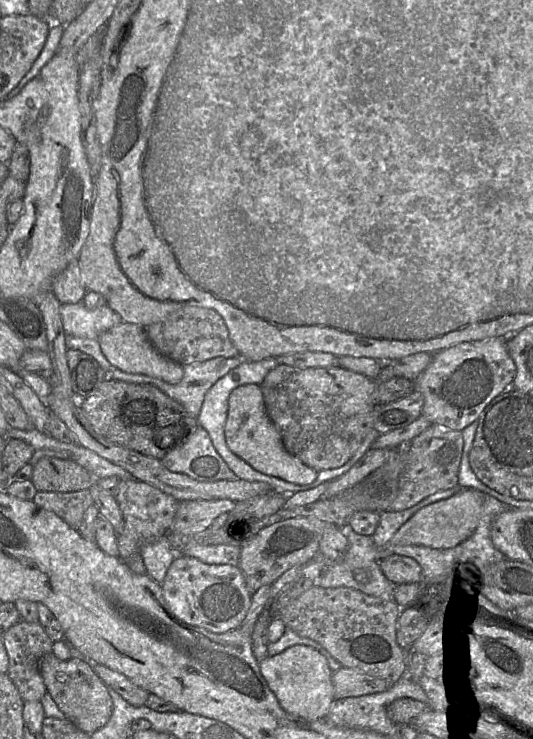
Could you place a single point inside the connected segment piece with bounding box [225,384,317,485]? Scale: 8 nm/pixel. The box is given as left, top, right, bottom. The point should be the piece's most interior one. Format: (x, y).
(250, 434)

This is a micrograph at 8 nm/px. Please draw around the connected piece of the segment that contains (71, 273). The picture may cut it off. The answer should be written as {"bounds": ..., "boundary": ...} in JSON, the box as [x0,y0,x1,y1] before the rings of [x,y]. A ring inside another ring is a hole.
{"bounds":[50,260,87,305],"boundary":[[[78,260],[53,279],[50,291],[62,305],[82,301],[87,289],[83,284]]]}

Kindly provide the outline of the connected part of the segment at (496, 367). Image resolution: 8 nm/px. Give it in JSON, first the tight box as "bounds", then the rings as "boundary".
{"bounds":[414,337,516,431],"boundary":[[[492,337],[463,342],[432,354],[428,367],[414,380],[424,397],[422,416],[432,426],[462,431],[477,421],[485,407],[512,386],[516,365],[509,355],[506,338]]]}

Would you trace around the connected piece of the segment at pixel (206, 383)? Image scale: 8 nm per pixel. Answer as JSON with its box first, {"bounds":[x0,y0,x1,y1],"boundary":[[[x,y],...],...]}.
{"bounds":[107,356,243,418],"boundary":[[[236,356],[233,358],[216,357],[203,362],[195,362],[189,365],[183,365],[184,374],[181,381],[178,384],[169,384],[157,378],[153,378],[143,374],[127,373],[117,368],[115,368],[115,370],[112,373],[107,374],[107,379],[120,380],[135,384],[153,385],[160,389],[162,392],[164,392],[167,396],[180,403],[192,417],[197,418],[200,413],[204,397],[207,391],[220,378],[225,376],[231,370],[238,367],[242,361],[243,359],[240,356]]]}

